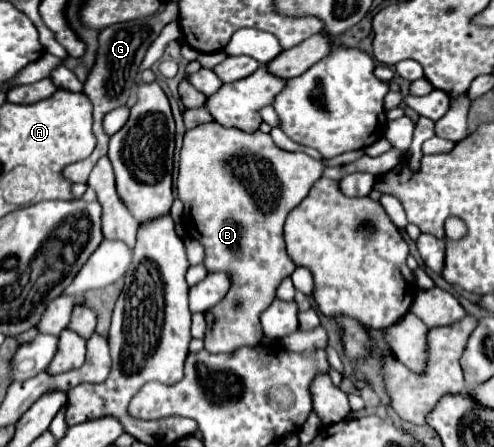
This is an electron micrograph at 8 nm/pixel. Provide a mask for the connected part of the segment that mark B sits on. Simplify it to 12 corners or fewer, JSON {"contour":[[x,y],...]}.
{"contour":[[185,133],[177,195],[207,271],[209,353],[259,345],[297,267],[285,217],[323,167],[267,133]]}

